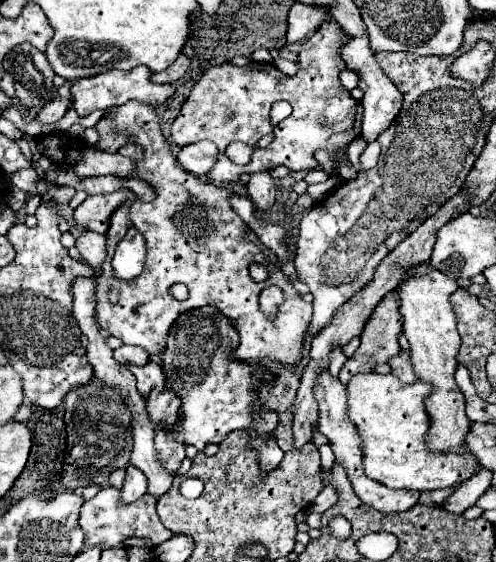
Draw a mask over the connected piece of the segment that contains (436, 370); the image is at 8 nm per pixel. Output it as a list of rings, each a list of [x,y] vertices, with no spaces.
[[[419,264],[407,270],[397,292],[401,298],[403,314],[403,332],[411,344],[411,364],[417,374],[417,380],[429,382],[433,386],[431,394],[425,398],[425,408],[431,418],[427,432],[427,446],[431,452],[455,452],[463,446],[463,440],[469,432],[471,422],[465,418],[465,396],[455,382],[457,352],[461,338],[455,328],[455,314],[451,308],[451,294],[457,290],[457,282],[447,278],[439,270]]]

